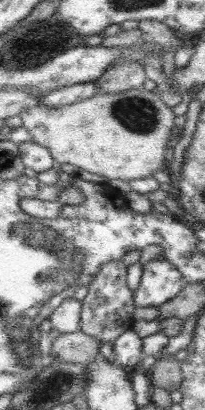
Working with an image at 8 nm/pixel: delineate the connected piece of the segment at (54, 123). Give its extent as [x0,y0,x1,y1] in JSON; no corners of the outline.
[18,88,178,181]

